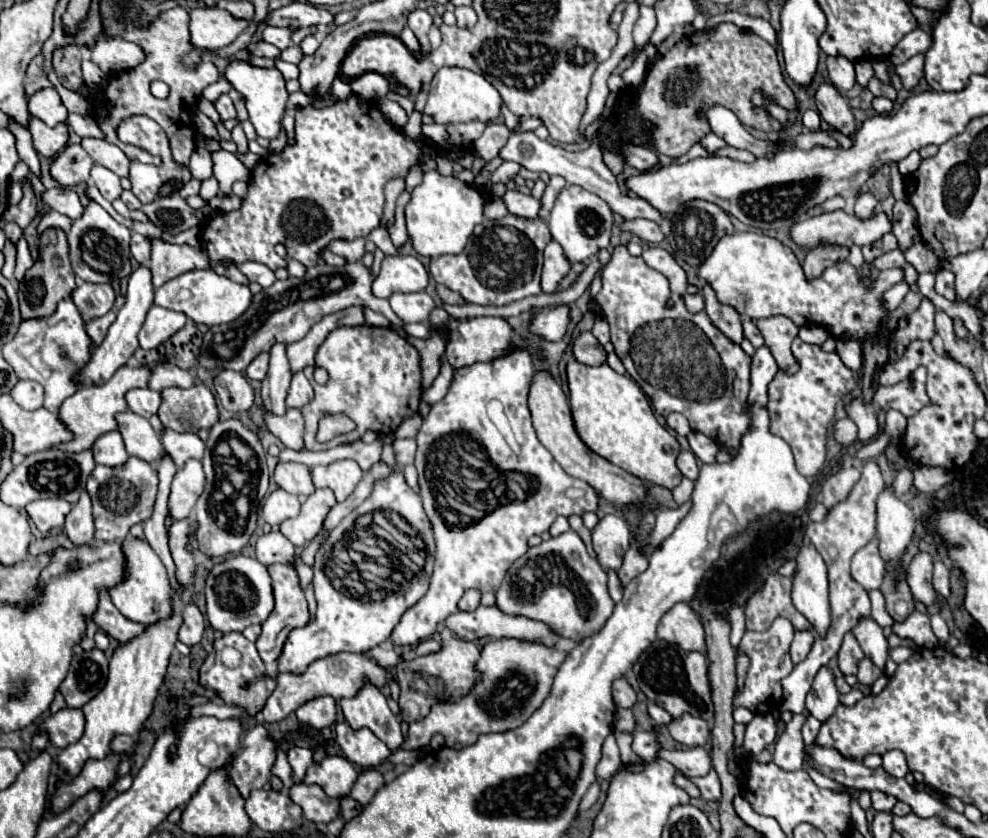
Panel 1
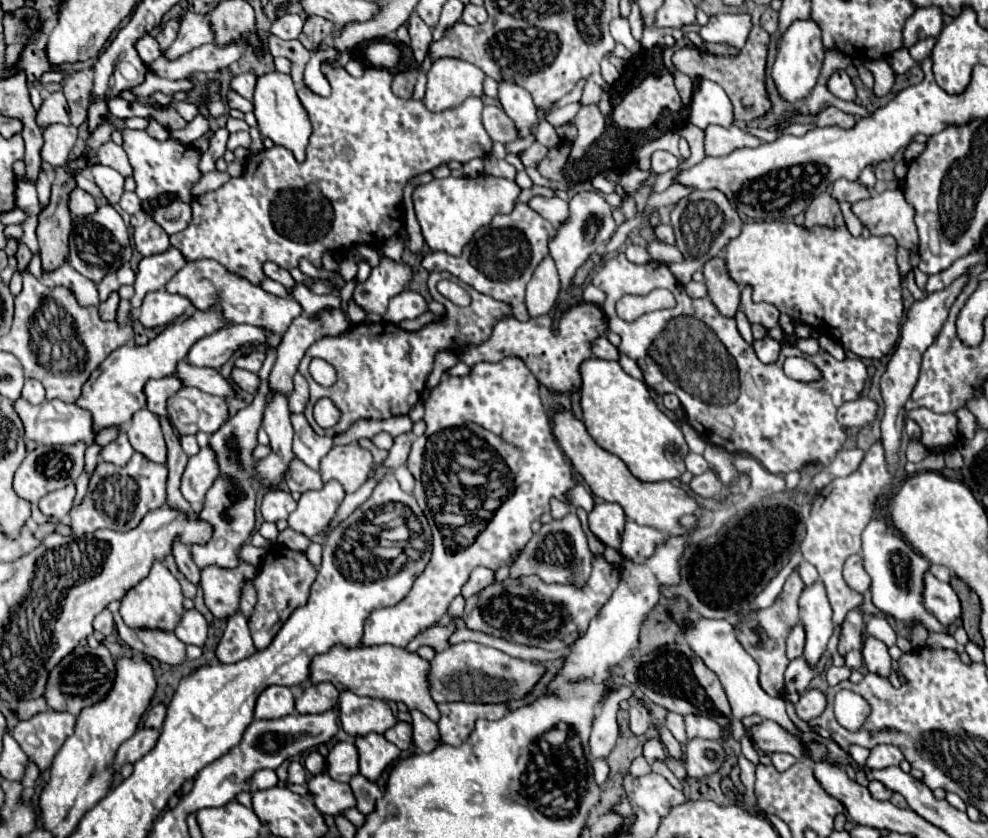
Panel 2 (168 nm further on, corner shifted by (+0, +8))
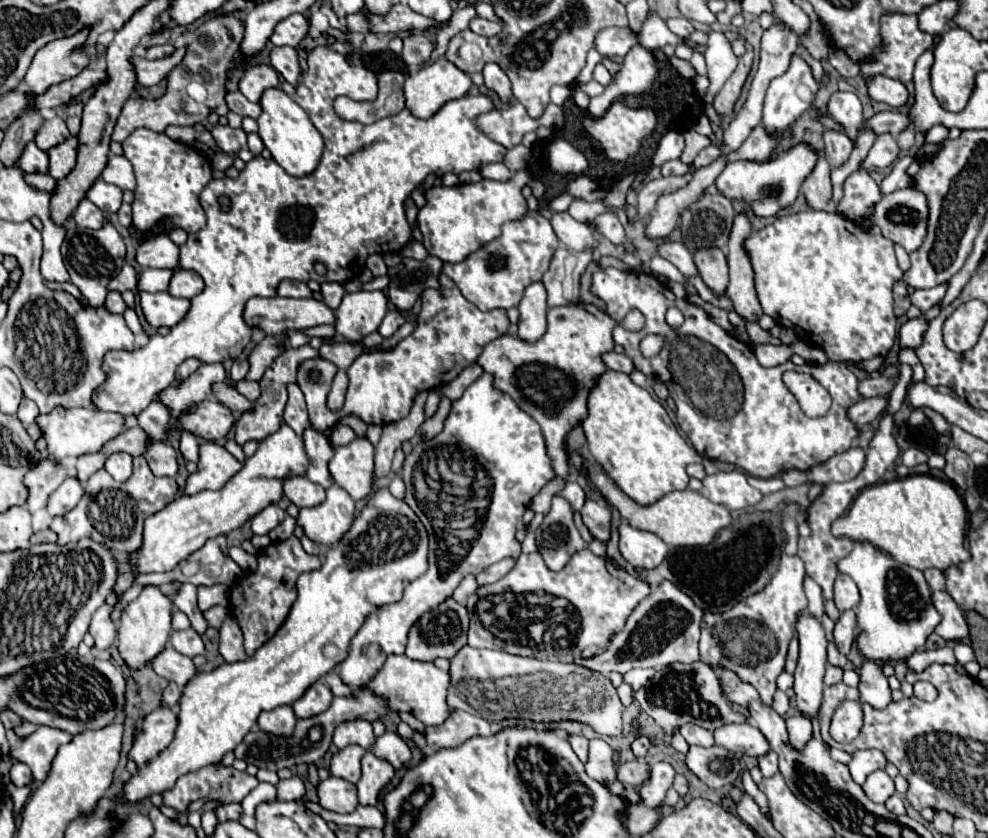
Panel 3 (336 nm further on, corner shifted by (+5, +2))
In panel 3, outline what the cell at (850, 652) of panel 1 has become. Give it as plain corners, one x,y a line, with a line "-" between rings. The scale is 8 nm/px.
845,610
841,618
835,622
835,646
841,654
849,654
853,642
855,642
855,626
857,626
857,616
853,610

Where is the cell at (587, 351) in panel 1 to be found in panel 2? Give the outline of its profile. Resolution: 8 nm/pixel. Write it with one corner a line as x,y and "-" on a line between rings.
600,336
598,340
594,340
594,344
592,344
592,354
594,354
596,358
604,358
604,360
618,360
618,358
620,358
618,348
612,346
612,344
608,342
608,338
604,338
604,336

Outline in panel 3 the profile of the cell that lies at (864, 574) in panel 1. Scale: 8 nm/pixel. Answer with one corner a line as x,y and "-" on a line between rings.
839,574
835,578
835,604
841,612
857,608
857,604
859,604
857,584
847,574

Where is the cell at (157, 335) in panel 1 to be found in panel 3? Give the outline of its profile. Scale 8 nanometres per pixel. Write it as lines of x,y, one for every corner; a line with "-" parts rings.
141,292
141,308
145,320
153,326
175,326
189,310
189,300
173,298
167,292

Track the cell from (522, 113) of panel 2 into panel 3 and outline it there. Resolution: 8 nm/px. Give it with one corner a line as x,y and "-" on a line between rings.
487,64
483,68
483,76
485,76
485,86
491,92
495,92
503,104
507,104
507,102
513,100
511,82
509,82
509,78
505,76
505,72
497,64

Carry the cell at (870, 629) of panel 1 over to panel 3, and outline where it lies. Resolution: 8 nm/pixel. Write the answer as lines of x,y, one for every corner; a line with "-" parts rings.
863,662
861,664
861,702
871,704
873,708
885,708
891,702
891,688
887,684
887,676
877,662

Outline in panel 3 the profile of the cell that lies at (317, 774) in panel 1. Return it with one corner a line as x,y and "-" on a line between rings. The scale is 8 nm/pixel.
347,746
343,750
339,750
333,758
331,758
331,774
337,778
343,778
347,782
357,782
361,778
361,758
365,754
365,748
361,746

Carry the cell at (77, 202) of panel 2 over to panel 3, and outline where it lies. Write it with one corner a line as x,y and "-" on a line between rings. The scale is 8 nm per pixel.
83,198
71,218
79,228
101,228
103,222
105,222
105,216
103,212
93,204
89,202
87,198

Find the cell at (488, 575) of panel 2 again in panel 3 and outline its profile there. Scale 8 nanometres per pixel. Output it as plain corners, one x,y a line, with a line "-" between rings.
505,558
505,560
501,560
501,562
497,562
497,564
489,566
489,568
485,568
481,574
477,574
477,584
479,586
487,586
487,584
497,582
501,576
505,576
513,568
513,564
515,564
513,558

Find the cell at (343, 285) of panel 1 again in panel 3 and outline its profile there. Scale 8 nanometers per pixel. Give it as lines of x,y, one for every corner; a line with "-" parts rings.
187,358
187,360
177,368
177,378
179,378
179,380
189,378
189,376
197,370
197,366
201,366
201,364
203,364
203,362
197,360
197,358

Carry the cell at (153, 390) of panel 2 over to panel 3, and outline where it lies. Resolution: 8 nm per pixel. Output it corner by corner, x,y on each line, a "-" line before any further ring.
205,364
193,376
185,378
185,382
177,380
169,388
165,388
157,398
169,406
169,414
173,420
189,408
193,402
201,402
211,396
211,384
225,380
223,364

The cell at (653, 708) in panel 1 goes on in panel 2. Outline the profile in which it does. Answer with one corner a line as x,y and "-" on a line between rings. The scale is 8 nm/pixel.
668,712
666,716
666,726
668,730
674,734
674,738
680,742
680,744
686,744
688,738
686,738
686,728
684,728
684,718
680,714
672,714

